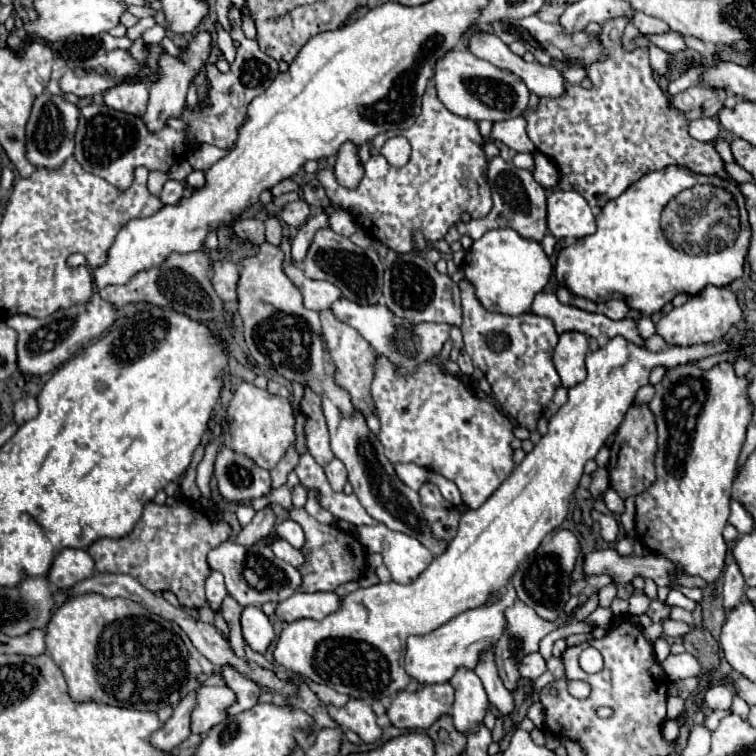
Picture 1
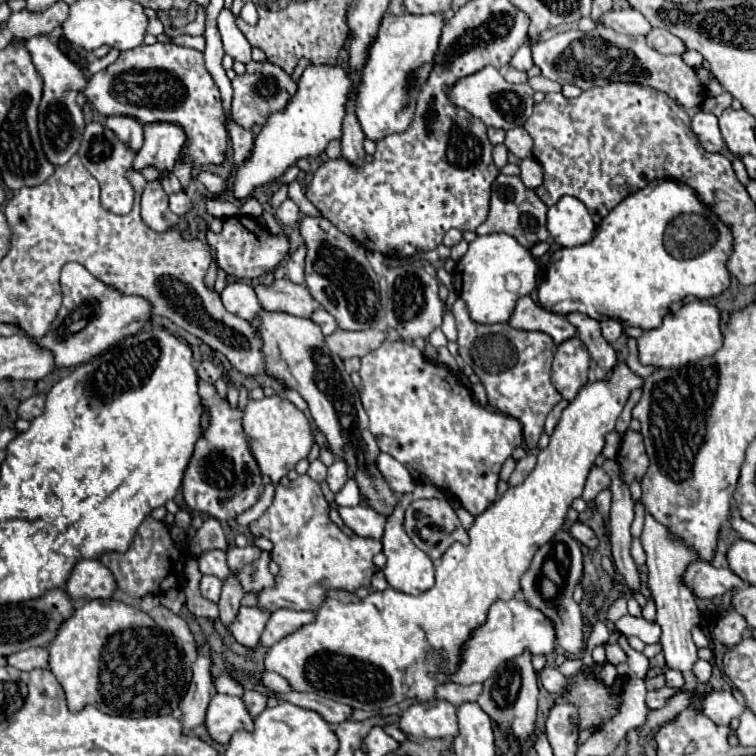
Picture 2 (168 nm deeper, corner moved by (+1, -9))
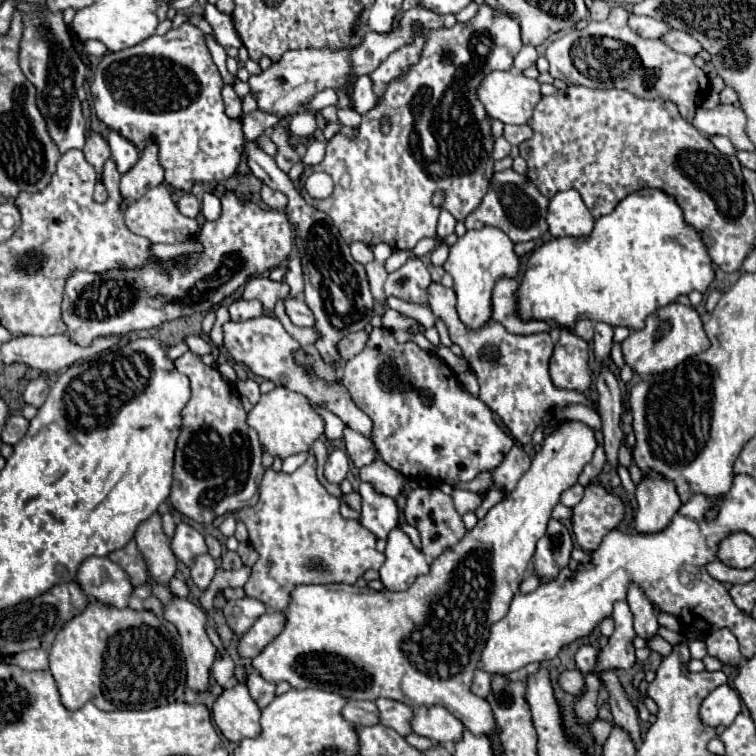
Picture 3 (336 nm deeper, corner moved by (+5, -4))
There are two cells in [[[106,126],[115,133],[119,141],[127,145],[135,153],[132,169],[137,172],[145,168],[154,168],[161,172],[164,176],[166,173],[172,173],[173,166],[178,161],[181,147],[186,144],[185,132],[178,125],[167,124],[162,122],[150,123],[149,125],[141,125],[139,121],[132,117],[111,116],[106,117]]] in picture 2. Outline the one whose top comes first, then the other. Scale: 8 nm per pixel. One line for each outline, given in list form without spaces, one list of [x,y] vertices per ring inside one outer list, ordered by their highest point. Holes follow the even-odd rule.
[[[111,116],[106,118],[107,128],[111,129],[119,141],[136,154],[143,146],[144,126],[132,117]]]
[[[162,122],[145,125],[143,146],[133,159],[132,169],[141,172],[145,168],[154,168],[162,176],[172,173],[184,144],[185,132],[178,125]]]

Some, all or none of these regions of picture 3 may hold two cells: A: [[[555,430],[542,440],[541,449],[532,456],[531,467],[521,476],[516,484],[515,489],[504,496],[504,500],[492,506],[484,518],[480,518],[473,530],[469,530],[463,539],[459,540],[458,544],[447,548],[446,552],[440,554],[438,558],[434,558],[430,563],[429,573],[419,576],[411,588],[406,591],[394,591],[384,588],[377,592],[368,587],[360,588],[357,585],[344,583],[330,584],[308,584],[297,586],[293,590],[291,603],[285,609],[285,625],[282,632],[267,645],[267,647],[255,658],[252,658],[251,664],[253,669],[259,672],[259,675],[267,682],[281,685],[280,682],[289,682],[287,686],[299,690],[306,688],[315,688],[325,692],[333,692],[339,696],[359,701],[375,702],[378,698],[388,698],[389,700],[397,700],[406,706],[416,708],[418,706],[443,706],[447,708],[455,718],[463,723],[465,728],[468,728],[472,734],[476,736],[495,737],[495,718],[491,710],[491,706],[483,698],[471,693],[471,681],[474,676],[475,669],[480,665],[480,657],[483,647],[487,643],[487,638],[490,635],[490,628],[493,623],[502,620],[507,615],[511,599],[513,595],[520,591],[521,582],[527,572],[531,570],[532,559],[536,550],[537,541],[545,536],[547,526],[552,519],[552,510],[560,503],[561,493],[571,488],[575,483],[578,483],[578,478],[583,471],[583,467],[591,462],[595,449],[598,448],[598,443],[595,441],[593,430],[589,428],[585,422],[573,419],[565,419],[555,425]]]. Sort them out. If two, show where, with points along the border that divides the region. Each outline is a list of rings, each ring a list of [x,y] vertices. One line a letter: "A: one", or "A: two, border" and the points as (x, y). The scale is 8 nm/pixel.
A: one

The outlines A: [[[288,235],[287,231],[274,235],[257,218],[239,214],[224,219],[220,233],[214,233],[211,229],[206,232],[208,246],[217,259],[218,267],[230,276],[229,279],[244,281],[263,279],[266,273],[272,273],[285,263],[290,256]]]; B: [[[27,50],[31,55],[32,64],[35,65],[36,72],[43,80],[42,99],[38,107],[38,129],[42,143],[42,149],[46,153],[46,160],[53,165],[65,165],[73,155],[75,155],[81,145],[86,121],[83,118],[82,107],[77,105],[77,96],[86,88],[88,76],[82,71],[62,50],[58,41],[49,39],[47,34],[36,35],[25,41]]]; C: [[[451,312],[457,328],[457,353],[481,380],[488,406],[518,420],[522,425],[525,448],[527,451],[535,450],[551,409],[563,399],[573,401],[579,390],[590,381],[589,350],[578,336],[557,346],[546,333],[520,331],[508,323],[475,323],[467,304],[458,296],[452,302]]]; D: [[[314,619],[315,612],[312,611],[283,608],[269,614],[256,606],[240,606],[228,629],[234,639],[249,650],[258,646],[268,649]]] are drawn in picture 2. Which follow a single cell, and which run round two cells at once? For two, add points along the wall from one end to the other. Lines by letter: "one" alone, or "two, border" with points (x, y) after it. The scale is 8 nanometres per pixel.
A: one
B: one
C: two, border (557, 346), (552, 359), (549, 377), (552, 385), (563, 398)
D: two, border (270, 614), (258, 640), (260, 645)

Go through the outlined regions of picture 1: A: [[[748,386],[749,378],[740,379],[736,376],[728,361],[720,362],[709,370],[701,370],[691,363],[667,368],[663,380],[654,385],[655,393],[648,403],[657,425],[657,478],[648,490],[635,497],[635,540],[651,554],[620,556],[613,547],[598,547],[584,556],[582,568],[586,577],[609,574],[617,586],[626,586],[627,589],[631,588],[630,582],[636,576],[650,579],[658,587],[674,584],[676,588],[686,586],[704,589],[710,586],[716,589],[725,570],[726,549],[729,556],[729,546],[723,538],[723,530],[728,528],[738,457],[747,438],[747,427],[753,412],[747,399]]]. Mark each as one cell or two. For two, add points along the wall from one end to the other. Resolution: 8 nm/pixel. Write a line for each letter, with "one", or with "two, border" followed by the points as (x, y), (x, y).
A: two, border (651, 554), (662, 555), (672, 564), (672, 569), (675, 572), (696, 576), (705, 585)

